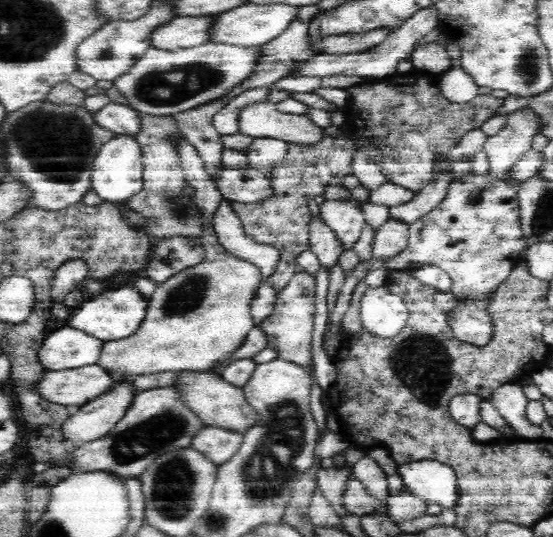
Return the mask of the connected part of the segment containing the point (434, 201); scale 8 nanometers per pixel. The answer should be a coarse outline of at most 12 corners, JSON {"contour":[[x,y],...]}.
{"contour":[[444,155],[432,182],[410,201],[389,207],[390,220],[410,226],[444,199],[454,181]]}

